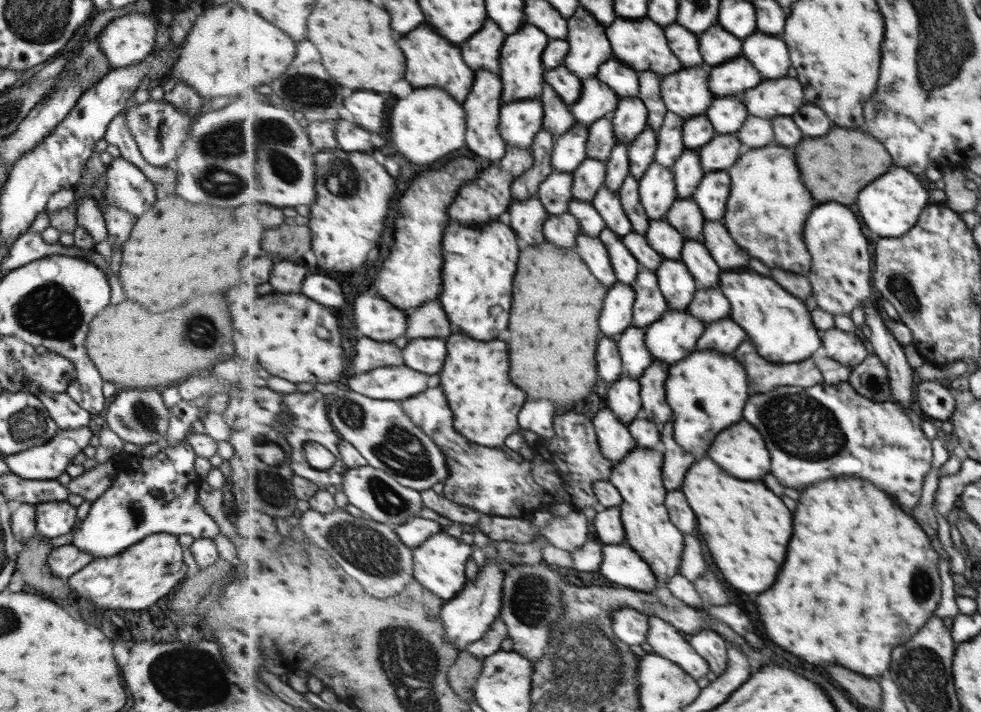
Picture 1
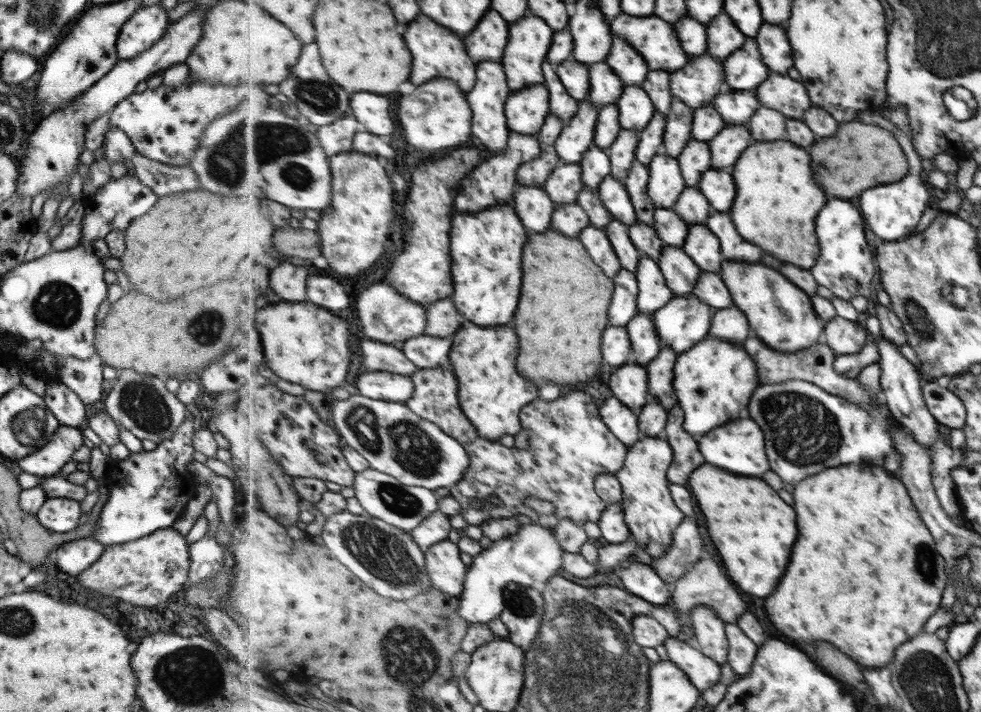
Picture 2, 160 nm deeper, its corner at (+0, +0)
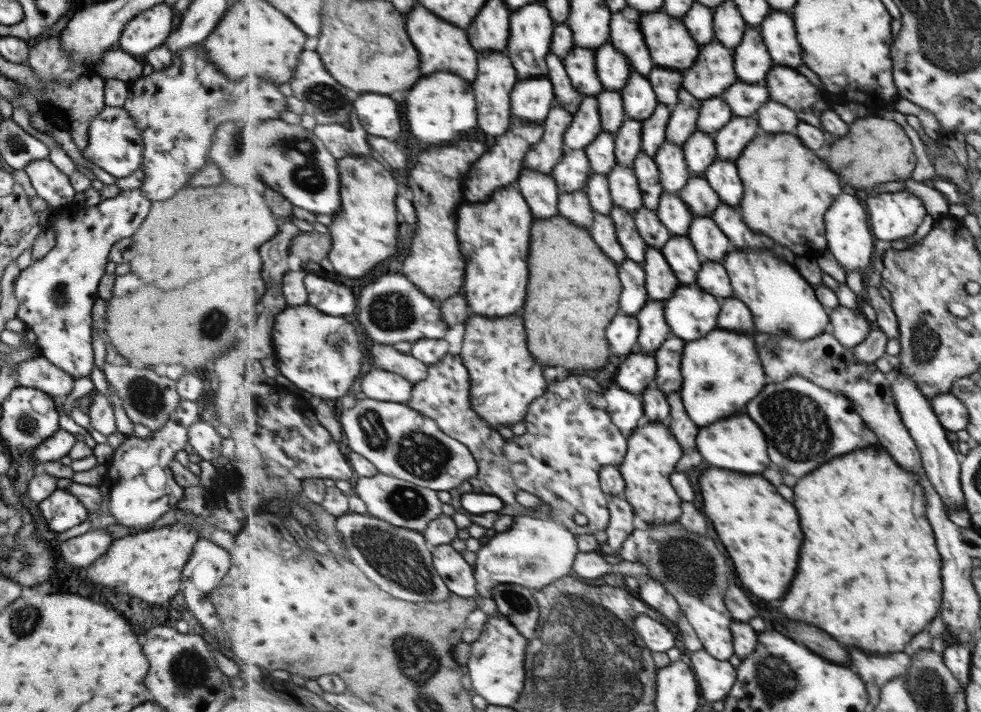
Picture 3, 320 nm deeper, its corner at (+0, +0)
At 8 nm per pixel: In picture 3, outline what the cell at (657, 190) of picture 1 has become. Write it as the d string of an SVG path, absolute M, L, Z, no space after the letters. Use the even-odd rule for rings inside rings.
M667 141L654 156L661 171L661 185L665 194L680 194L693 176L688 167L684 147Z

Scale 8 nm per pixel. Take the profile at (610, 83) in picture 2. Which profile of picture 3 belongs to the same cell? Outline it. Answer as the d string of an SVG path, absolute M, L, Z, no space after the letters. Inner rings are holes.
M611 40L596 50L597 72L602 78L604 88L621 91L627 86L632 73L631 63Z

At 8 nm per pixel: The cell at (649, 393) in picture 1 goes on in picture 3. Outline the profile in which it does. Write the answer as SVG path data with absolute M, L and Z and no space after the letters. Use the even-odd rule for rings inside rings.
M671 336L660 350L653 354L658 364L657 378L653 386L659 387L666 395L682 390L682 358L686 343L682 338Z

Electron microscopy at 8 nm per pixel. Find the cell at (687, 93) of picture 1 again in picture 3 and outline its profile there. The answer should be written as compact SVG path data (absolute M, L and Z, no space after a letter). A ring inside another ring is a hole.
M715 40L702 47L696 63L683 74L683 88L700 101L722 96L739 79L734 49Z

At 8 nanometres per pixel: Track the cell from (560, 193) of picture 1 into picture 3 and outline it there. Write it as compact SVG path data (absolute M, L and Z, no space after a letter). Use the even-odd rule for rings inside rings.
M566 149L564 158L553 169L552 174L559 186L560 194L573 194L585 189L593 173L586 149Z

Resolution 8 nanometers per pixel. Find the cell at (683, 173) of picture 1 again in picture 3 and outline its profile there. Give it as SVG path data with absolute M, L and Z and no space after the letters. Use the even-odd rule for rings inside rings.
M697 130L683 147L688 167L693 176L703 176L709 166L719 159L714 134Z

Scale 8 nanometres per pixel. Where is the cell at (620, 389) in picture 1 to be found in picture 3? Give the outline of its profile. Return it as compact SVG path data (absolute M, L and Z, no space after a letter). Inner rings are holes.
M637 350L620 364L621 368L613 382L633 394L642 395L644 390L651 387L657 378L658 364L654 355Z

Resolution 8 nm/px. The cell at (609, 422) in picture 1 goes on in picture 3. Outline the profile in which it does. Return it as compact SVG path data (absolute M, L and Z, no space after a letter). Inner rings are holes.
M616 382L602 394L608 402L606 410L611 413L613 422L621 430L631 430L633 433L643 414L646 414L642 395L633 394Z

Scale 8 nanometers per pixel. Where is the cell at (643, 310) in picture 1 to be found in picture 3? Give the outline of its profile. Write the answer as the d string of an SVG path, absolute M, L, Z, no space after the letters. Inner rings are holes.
M648 246L644 267L647 273L646 287L650 300L668 301L681 286L681 282L667 262L667 258L663 256L662 250Z

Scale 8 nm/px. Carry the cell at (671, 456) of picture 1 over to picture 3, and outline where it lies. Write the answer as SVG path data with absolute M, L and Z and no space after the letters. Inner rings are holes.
M672 392L668 394L672 413L668 421L668 425L677 437L681 448L684 449L684 455L681 457L681 464L677 464L679 472L687 472L693 466L699 466L703 462L703 456L697 450L697 434L699 434L699 426L693 422L689 416L688 410L684 405L682 392Z

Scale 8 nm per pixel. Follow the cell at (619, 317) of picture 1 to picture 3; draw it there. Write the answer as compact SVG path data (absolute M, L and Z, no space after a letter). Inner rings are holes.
M625 260L620 267L620 279L624 290L620 296L620 312L626 315L637 315L650 300L646 287L647 273L644 264Z

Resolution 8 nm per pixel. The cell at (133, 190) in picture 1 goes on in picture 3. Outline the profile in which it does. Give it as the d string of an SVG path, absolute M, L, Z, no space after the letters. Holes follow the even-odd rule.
M121 189L119 190L119 195L113 198L107 198L101 200L101 203L97 204L93 207L84 208L84 210L75 213L74 215L67 216L67 218L61 218L59 214L55 214L51 211L53 215L51 218L51 226L49 229L54 232L55 237L55 245L53 248L49 250L39 260L35 260L35 262L31 263L25 269L20 270L18 277L14 280L14 299L16 300L16 310L13 318L17 318L22 324L25 331L33 331L36 340L35 345L39 350L39 356L46 358L51 364L54 364L58 369L67 372L71 378L77 379L81 378L81 376L89 376L91 372L91 368L93 368L93 351L91 351L91 328L89 328L89 324L91 324L91 306L93 306L93 302L97 300L97 283L99 282L99 278L104 274L104 268L107 266L108 255L110 249L115 245L119 240L125 238L131 238L132 234L135 233L135 230L141 225L141 220L145 218L145 214L147 214L147 210L149 210L150 201L143 197L143 193L137 189Z

